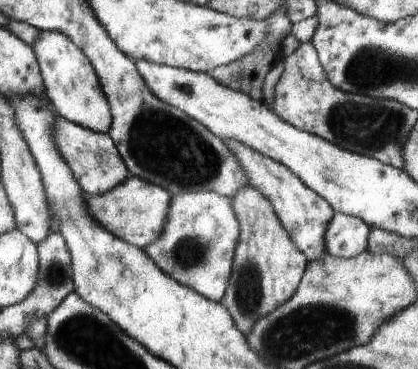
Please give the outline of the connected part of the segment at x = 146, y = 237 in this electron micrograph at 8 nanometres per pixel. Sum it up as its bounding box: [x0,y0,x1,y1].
[83,176,171,248]

